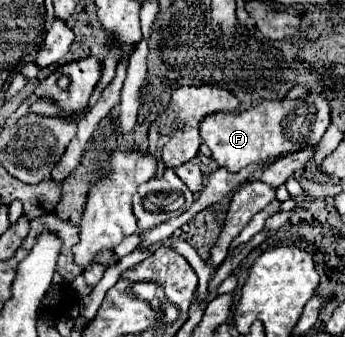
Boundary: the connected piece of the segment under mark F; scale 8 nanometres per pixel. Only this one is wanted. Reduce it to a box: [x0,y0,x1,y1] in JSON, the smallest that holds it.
[201,94,329,172]

